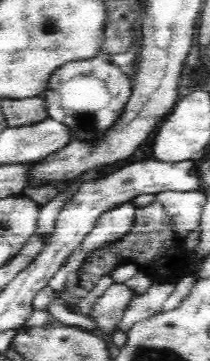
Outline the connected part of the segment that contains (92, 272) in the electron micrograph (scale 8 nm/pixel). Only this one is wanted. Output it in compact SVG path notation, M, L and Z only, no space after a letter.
M155 200L145 207L137 207L136 225L132 231L118 243L96 251L90 255L78 271L80 286L89 292L103 277L109 276L119 265L134 264L139 271L152 281L176 282L181 277L192 275L189 253L182 249L182 240L178 236L177 219L166 207Z

